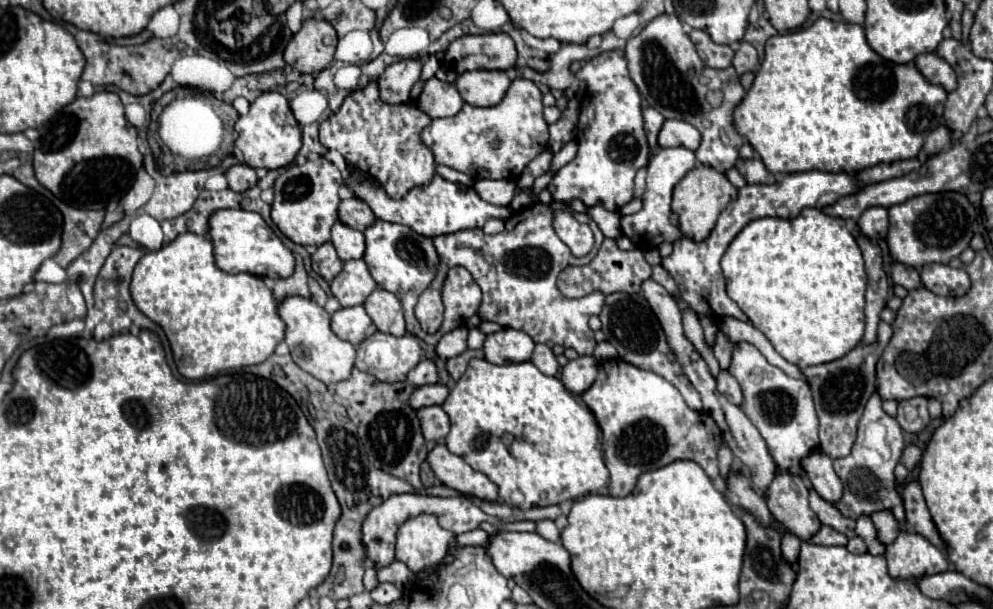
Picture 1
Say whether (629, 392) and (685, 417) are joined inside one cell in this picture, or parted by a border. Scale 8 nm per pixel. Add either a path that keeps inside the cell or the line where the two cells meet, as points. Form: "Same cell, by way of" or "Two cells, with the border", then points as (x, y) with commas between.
Same cell, by way of (661, 405)

